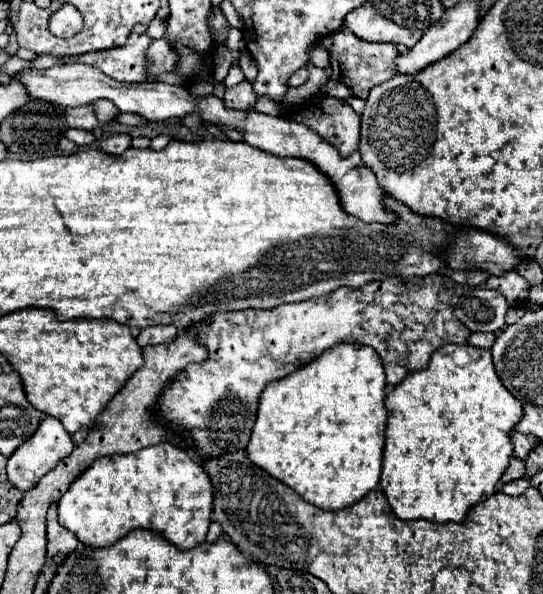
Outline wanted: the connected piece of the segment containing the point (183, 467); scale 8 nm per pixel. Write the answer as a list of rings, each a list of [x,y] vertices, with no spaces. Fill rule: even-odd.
[[[171,442],[149,446],[137,454],[95,460],[59,500],[61,526],[93,548],[111,546],[127,532],[143,528],[169,540],[179,550],[191,550],[205,542],[211,512],[213,486],[205,468],[187,450]]]

